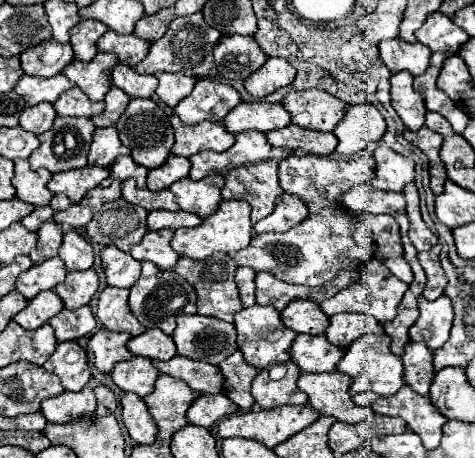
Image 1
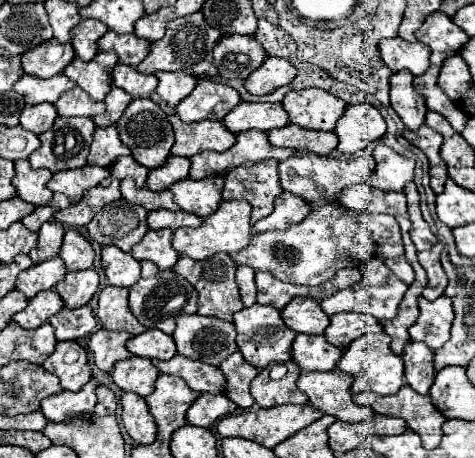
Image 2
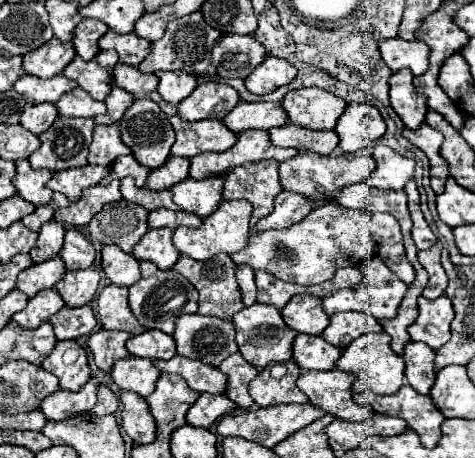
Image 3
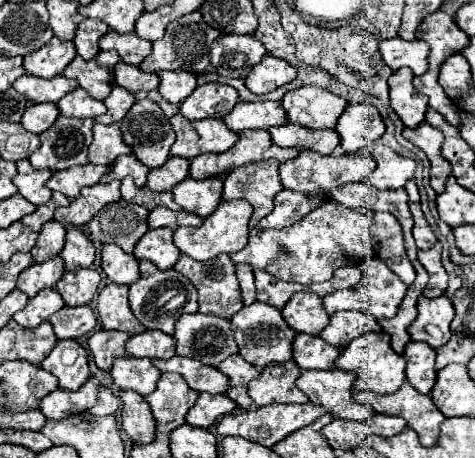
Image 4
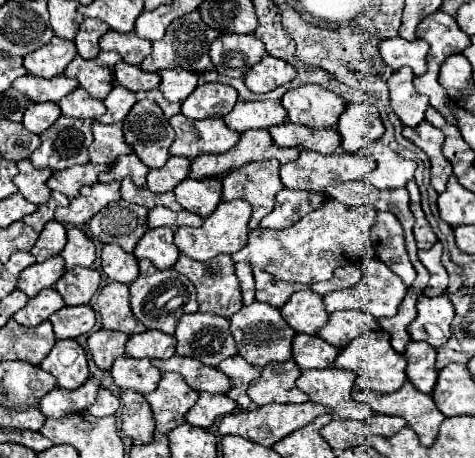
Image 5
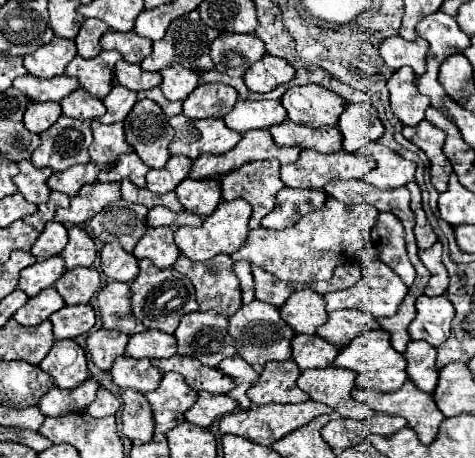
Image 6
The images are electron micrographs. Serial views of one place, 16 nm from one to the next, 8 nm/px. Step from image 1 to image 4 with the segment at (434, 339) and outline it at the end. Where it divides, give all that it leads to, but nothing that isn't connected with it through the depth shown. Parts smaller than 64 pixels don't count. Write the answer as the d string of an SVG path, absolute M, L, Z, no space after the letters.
M426 296L418 298L418 318L410 324L408 334L412 340L440 348L450 338L450 322L454 318L452 302L446 296L428 300Z

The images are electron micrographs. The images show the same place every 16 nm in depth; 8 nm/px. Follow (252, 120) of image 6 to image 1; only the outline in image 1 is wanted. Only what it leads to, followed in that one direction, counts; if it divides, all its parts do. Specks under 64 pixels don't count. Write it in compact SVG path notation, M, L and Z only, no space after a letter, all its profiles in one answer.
M240 102L224 118L224 126L232 134L248 130L242 126L284 128L288 122L290 122L290 114L284 110L284 106L282 104L268 104L268 102Z

